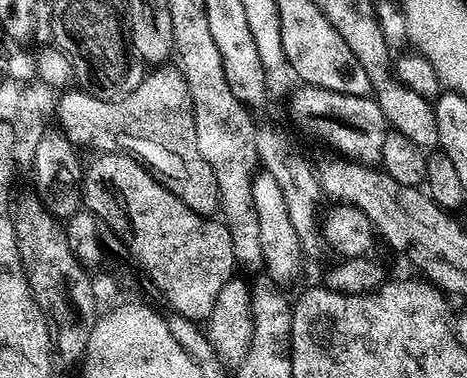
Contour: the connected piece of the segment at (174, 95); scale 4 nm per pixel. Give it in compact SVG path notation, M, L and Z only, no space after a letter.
M163 63L156 73L148 72L140 85L129 95L113 101L104 101L102 96L91 93L71 93L67 91L58 98L58 128L76 147L92 145L95 151L122 151L139 158L148 169L154 171L155 177L177 199L184 201L197 215L215 217L219 213L219 192L217 191L217 175L213 175L213 167L205 163L201 150L197 148L197 127L193 115L193 103L181 105L181 78L175 75L175 67Z

